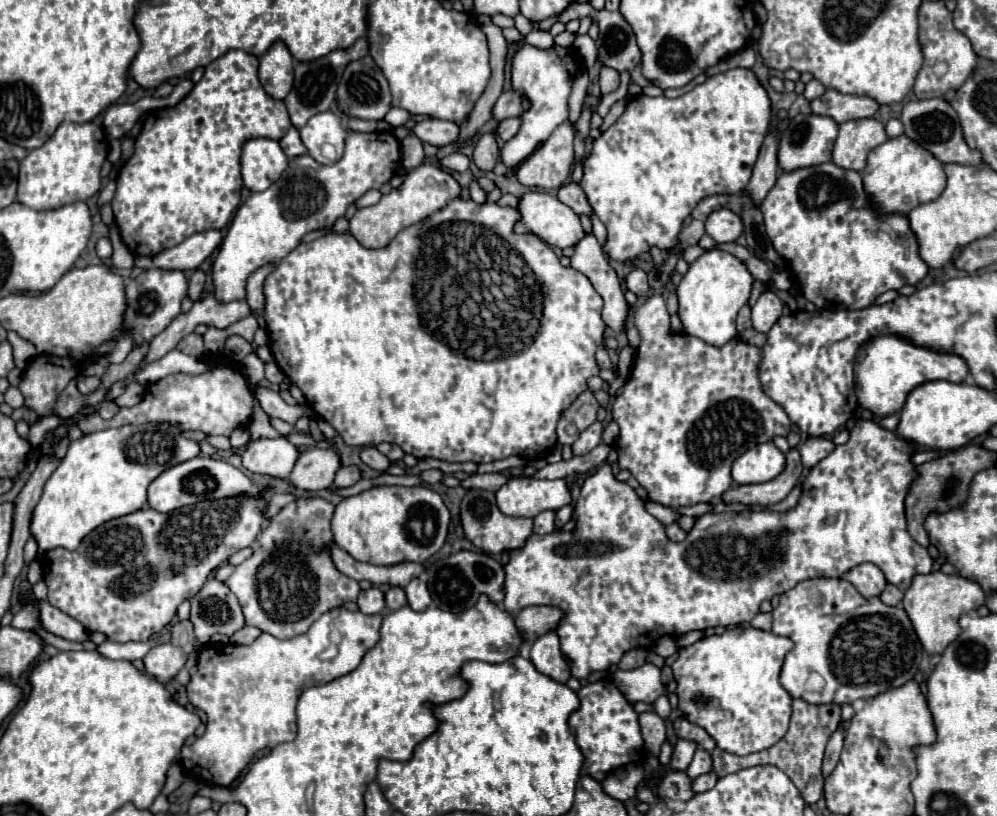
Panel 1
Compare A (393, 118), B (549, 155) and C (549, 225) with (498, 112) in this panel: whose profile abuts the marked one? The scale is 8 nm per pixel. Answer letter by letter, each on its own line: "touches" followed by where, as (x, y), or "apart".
A: apart
B: apart
C: apart

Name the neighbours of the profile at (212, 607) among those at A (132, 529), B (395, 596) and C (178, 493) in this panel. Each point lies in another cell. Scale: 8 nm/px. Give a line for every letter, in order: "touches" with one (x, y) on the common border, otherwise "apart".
A: touches (201, 586)
B: apart
C: apart

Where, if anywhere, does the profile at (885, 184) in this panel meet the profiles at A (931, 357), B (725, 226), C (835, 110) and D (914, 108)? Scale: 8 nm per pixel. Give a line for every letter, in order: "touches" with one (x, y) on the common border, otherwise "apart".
A: apart
B: apart
C: apart
D: touches (924, 148)

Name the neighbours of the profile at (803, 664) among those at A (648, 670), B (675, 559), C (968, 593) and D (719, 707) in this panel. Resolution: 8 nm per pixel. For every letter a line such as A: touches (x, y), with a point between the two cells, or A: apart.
A: apart
B: touches (810, 578)
C: touches (913, 629)
D: touches (783, 661)

